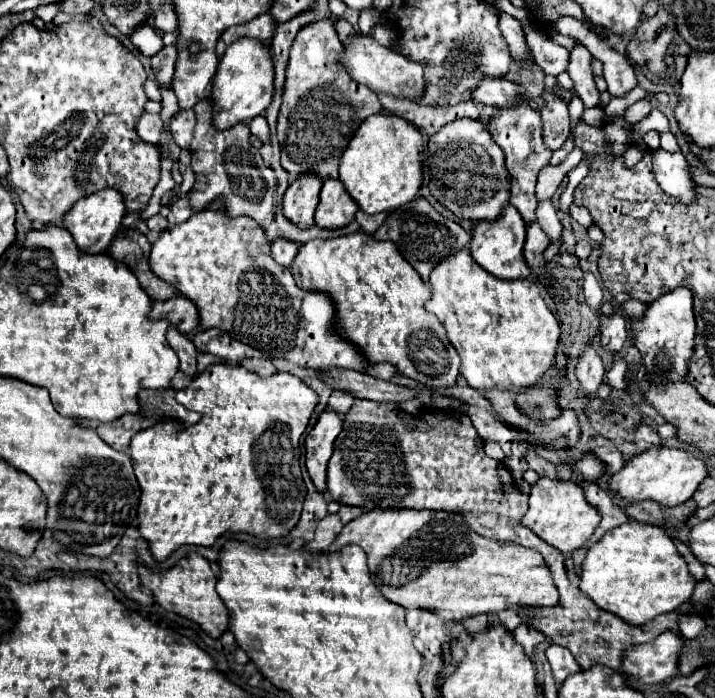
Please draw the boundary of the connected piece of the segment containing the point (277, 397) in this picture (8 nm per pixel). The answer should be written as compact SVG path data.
M216 363L210 365L204 373L200 373L198 377L194 377L190 381L190 385L182 391L176 393L176 399L190 411L198 411L202 413L202 419L192 425L192 427L184 427L180 429L180 425L176 421L164 421L164 423L156 423L156 427L144 429L140 433L136 433L132 437L130 443L130 459L132 459L132 467L136 473L136 479L140 483L140 503L138 503L138 531L140 535L148 541L150 551L154 561L162 563L164 559L168 559L170 553L174 553L180 545L202 545L202 547L212 547L216 543L218 537L222 537L224 533L250 533L254 537L260 539L280 539L286 537L298 523L300 513L302 513L302 503L306 497L306 487L302 481L302 473L300 473L300 437L308 427L310 415L314 411L314 407L318 405L318 395L316 391L312 391L302 379L298 379L296 375L290 373L276 373L268 379L250 373L248 369L240 367L240 365L224 365L224 363Z

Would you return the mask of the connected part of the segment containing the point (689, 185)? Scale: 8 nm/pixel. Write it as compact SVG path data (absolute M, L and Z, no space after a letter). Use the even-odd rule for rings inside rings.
M662 147L652 151L652 171L668 195L682 199L682 203L692 203L692 199L696 199L696 183L688 173L688 163L682 153L668 153Z

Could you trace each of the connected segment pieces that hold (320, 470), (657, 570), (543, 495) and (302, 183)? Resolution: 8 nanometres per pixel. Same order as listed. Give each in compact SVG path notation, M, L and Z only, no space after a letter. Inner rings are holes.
M326 409L318 423L308 433L304 447L306 447L306 469L314 483L314 487L324 493L326 491L326 465L332 455L332 445L338 433L342 431L342 417L334 411Z
M626 521L620 527L614 527L608 531L598 543L594 543L584 561L582 561L582 573L580 573L580 591L590 597L600 609L610 611L618 615L622 621L630 625L644 625L652 621L656 615L670 613L678 609L682 603L686 603L692 595L692 587L696 585L696 579L688 573L686 561L678 555L672 539L666 535L662 527L656 525L644 525L638 521Z
M542 477L536 485L532 485L528 497L528 511L524 513L520 523L564 555L570 555L572 551L580 549L600 523L600 513L586 503L584 491L576 483L552 481Z
M306 175L304 179L296 179L284 193L284 217L292 221L298 229L308 229L314 225L314 211L320 193L320 179L316 175Z

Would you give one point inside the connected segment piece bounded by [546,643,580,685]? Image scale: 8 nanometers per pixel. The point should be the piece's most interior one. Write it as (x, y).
(563, 664)

